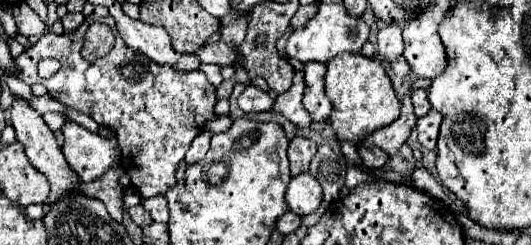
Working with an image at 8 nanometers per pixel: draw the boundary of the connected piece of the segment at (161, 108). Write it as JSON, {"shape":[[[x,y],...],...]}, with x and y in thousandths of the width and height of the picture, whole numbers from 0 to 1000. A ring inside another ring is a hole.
{"shape":[[[169,82],[132,139],[83,139],[64,188],[56,188],[38,237],[30,237],[34,318],[49,343],[83,343],[90,384],[109,416],[166,465],[188,514],[203,514],[218,539],[230,686],[245,718],[252,776],[264,808],[286,808],[313,792],[331,735],[335,669],[347,653],[350,612],[365,555],[384,531],[395,490],[407,490],[403,351],[388,327],[380,286],[335,294],[324,269],[298,269],[271,220],[241,196],[222,147],[218,188],[196,237],[166,253],[154,237],[158,139]],[[79,237],[105,237],[117,253],[117,286],[83,327],[72,310],[72,253]]]}

